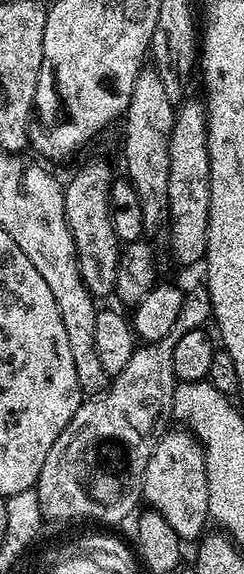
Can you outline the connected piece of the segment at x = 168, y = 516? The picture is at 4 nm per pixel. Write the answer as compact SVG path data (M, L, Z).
M187 428L169 429L158 440L150 460L146 464L143 501L156 510L178 532L182 540L199 539L209 525L208 485L206 484L206 460L204 450L196 435Z

